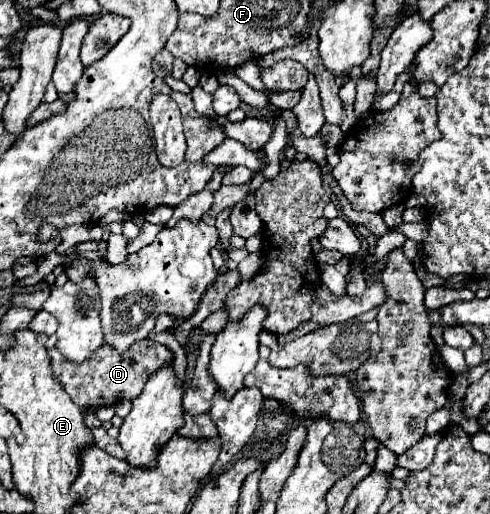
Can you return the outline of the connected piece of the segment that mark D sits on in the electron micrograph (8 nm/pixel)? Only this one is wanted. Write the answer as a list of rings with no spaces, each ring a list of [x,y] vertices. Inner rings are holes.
[[[150,338],[136,342],[126,354],[114,354],[114,350],[110,346],[102,346],[92,358],[88,358],[82,364],[62,358],[62,354],[58,354],[56,348],[50,348],[48,356],[50,356],[54,376],[60,380],[64,390],[70,394],[74,404],[80,408],[98,408],[98,406],[118,404],[122,400],[134,400],[144,390],[148,376],[154,370],[158,370],[158,366],[162,366],[162,362],[170,362],[174,358],[166,346],[162,346]]]

